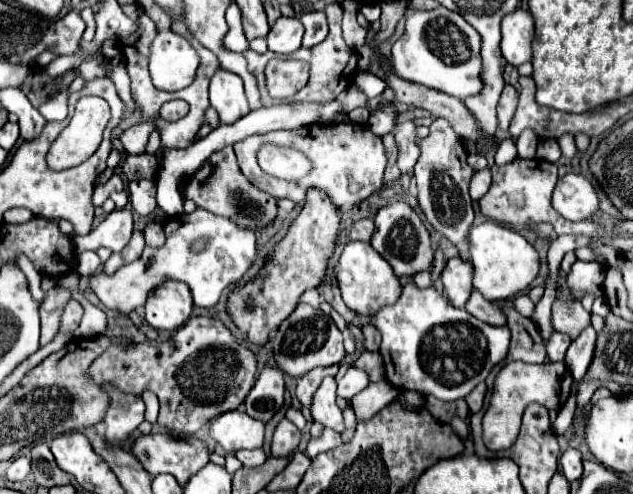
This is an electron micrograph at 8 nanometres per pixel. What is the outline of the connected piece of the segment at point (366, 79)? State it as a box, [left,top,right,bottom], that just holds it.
[356,73,386,99]

